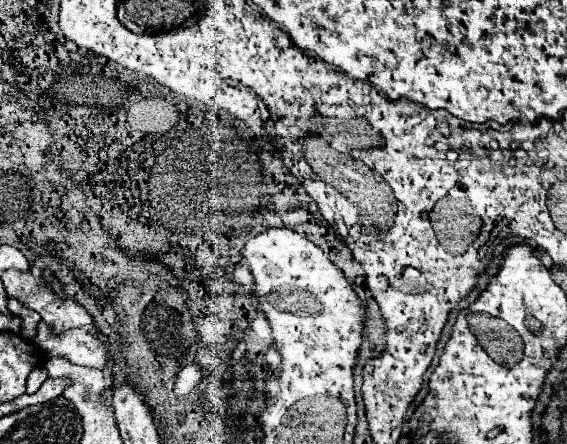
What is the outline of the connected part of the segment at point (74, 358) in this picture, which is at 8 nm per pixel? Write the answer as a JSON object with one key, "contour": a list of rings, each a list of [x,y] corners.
{"contour":[[[41,321],[33,341],[39,343],[49,357],[59,355],[69,359],[75,365],[103,369],[109,361],[105,343],[97,339],[87,327],[71,329],[71,331],[65,331],[63,335],[51,335],[47,325]]]}

